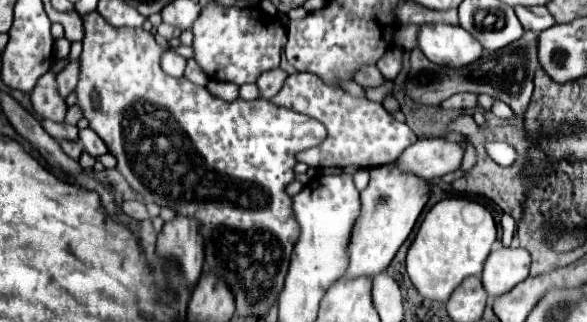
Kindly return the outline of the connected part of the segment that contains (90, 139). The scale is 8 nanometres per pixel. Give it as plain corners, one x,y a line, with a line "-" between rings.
80,129
80,141
82,141
84,149
86,149
92,157
98,157
98,155
108,153
104,141
102,141
94,131
90,131
90,129

